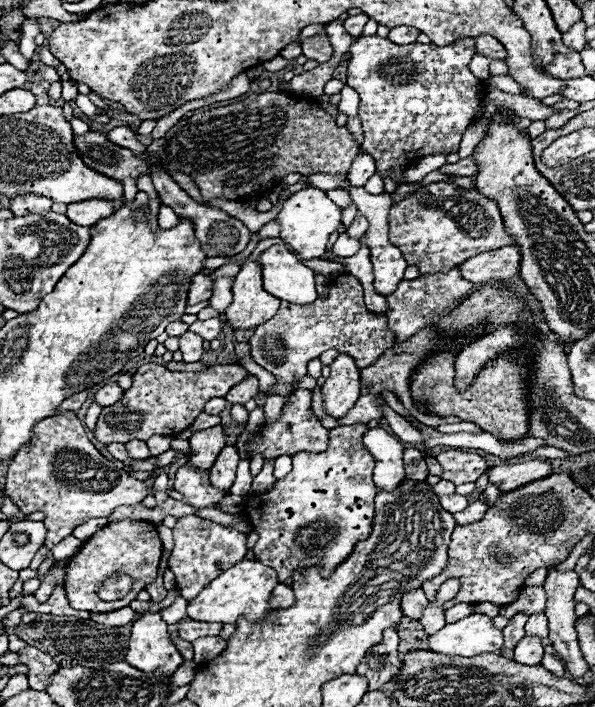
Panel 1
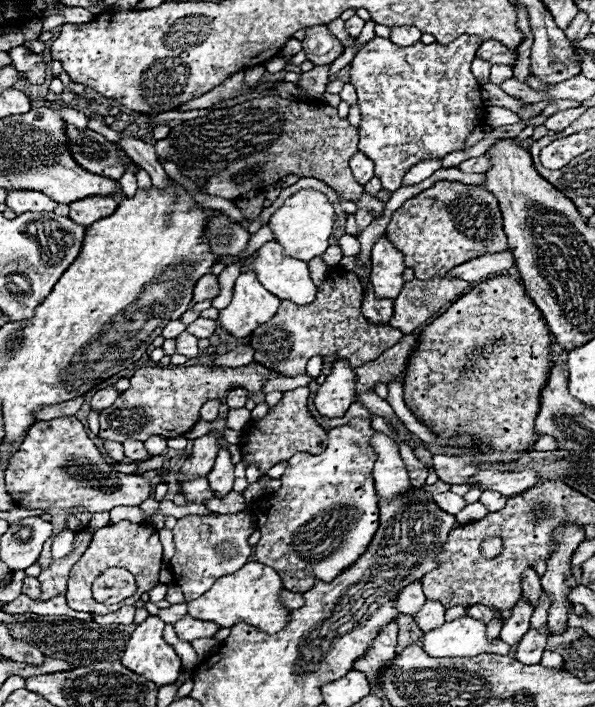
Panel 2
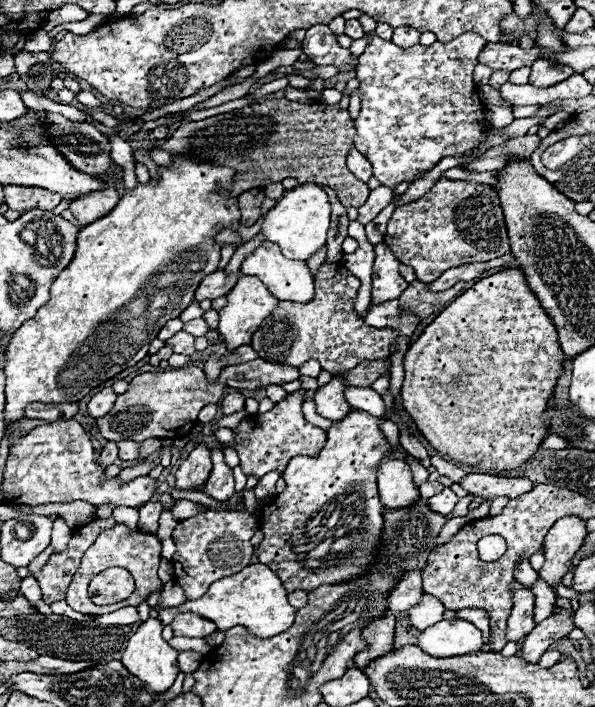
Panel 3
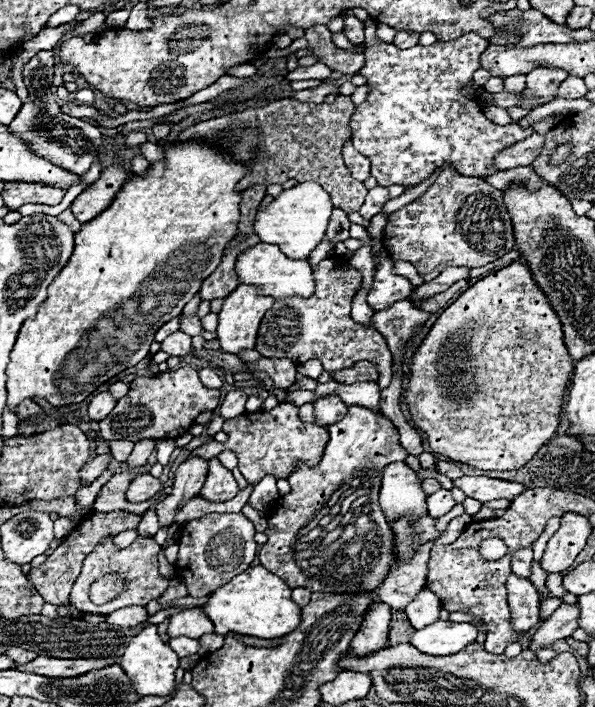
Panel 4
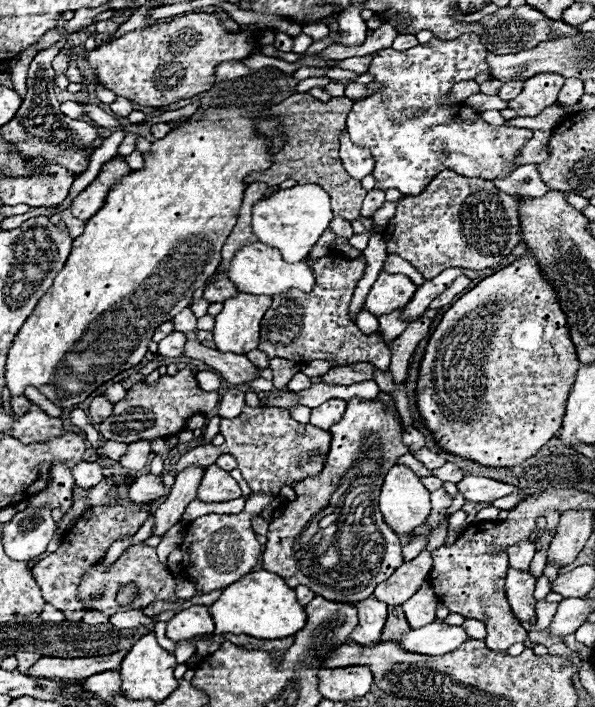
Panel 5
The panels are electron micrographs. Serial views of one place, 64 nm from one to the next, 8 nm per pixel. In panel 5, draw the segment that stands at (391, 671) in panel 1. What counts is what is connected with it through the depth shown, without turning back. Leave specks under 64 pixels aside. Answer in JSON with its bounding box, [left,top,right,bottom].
[350,596,386,646]

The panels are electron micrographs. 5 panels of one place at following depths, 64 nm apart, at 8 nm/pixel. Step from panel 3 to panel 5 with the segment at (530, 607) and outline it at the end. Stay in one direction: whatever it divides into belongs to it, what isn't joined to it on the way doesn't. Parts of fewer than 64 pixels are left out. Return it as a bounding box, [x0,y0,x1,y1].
[506,568,536,622]

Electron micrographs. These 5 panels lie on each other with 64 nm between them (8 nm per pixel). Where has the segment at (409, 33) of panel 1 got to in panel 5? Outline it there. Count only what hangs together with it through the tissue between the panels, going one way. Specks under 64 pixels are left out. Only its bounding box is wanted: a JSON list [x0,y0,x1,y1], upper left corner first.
[392,34,418,52]

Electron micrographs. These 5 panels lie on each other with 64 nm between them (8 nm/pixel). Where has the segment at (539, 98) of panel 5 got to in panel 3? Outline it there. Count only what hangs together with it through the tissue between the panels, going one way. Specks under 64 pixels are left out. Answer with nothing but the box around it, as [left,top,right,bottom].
[530,60,572,88]

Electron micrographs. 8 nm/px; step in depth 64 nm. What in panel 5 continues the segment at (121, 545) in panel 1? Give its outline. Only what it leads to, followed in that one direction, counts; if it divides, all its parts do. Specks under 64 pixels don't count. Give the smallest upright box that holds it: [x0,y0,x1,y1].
[80,542,176,614]

